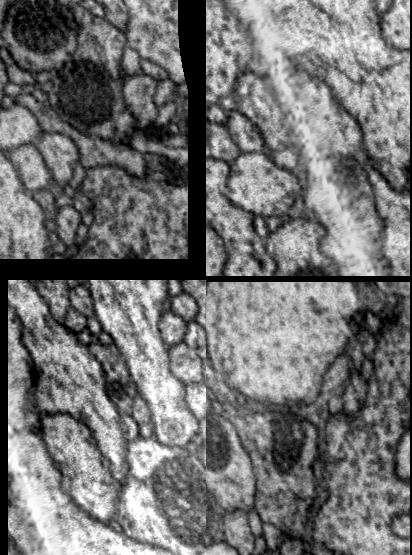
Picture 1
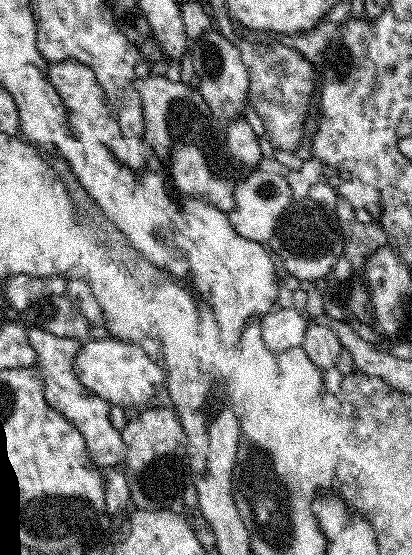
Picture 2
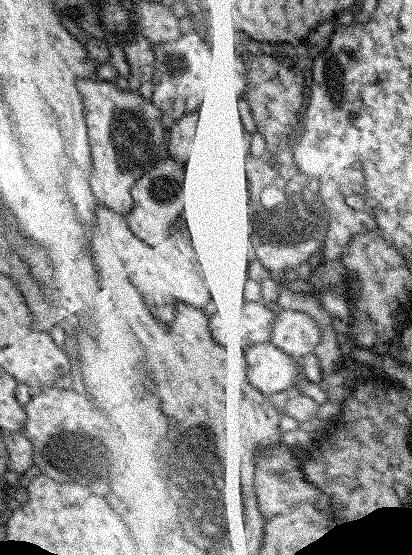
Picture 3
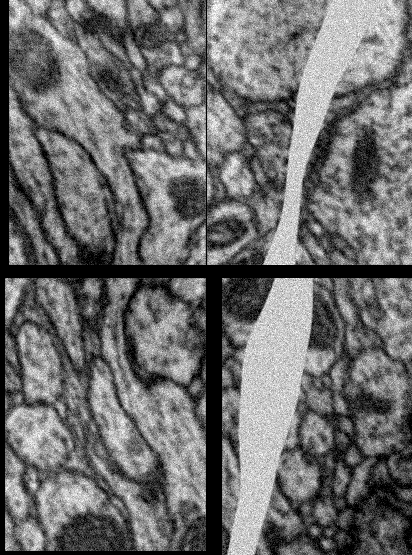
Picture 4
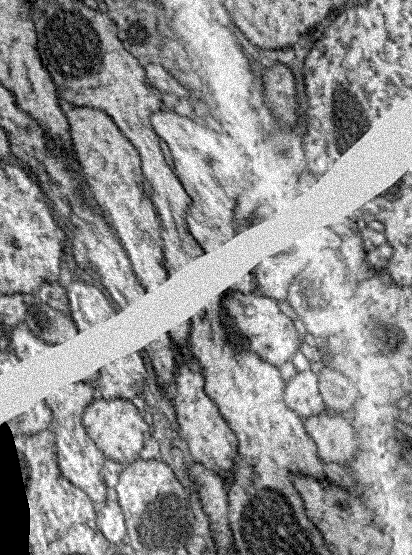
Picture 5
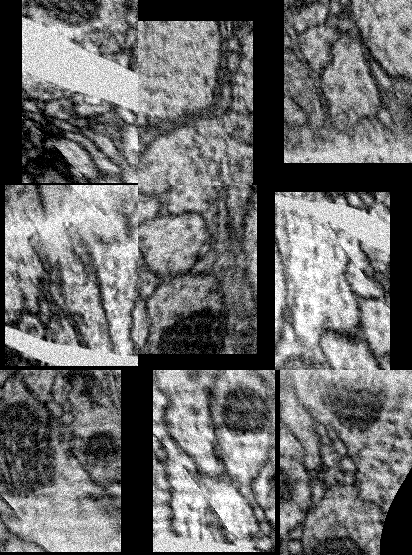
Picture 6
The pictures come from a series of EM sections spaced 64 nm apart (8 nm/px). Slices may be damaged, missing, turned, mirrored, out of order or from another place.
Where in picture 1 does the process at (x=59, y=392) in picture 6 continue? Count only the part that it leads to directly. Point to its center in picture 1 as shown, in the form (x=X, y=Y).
(x=74, y=321)

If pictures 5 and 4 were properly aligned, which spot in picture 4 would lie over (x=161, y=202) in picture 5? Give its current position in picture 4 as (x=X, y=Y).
(x=124, y=236)

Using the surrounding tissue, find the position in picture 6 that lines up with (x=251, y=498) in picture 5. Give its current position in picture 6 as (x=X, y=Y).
(x=281, y=363)

